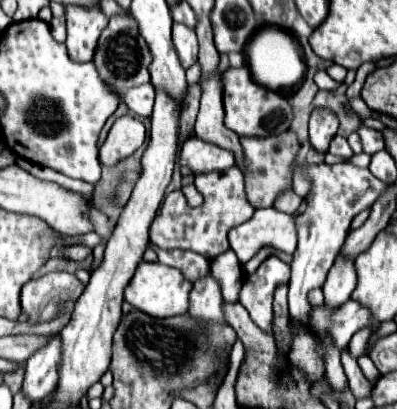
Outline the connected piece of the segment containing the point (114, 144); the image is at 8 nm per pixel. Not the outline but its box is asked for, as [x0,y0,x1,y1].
[100,117,144,167]

